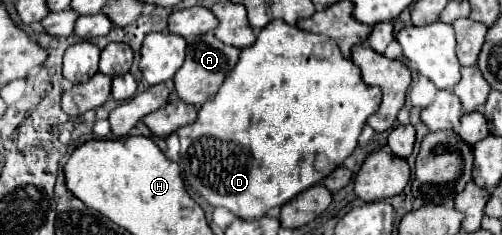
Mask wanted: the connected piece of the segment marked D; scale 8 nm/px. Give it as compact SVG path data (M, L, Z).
M271 20L257 36L257 42L253 46L247 46L241 50L239 62L235 64L235 68L231 70L231 74L225 78L223 86L219 88L217 96L203 104L197 116L197 122L191 126L183 126L177 130L179 140L181 140L181 168L185 172L187 182L197 188L197 192L211 204L211 206L225 206L227 210L231 210L235 216L239 218L261 218L265 216L271 208L275 206L283 206L285 202L289 202L291 198L295 198L297 194L301 194L303 190L319 184L327 174L331 174L335 168L339 168L343 164L343 160L353 154L355 146L357 146L357 138L367 122L367 118L377 112L381 104L381 88L379 86L369 86L363 82L361 78L361 70L347 58L343 58L339 46L327 38L327 36L319 36L319 34L311 34L305 30L299 30L297 26L289 26L283 20Z

